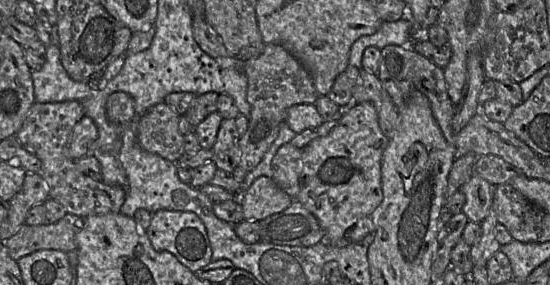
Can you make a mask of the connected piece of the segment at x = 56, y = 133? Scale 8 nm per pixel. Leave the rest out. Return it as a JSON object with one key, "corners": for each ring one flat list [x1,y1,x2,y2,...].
{"corners":[[76,100,55,103,34,103,17,133,20,143,41,161,41,175,48,187,49,198,59,202,67,213,86,218,90,215,119,213,125,192,118,185,96,181,79,172,76,161,64,154,64,148,76,123,84,117,83,106]]}

